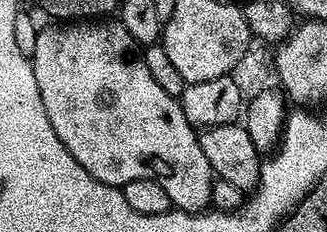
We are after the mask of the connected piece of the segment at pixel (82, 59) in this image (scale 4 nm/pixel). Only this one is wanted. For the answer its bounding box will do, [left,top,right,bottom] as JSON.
[31,20,215,215]

